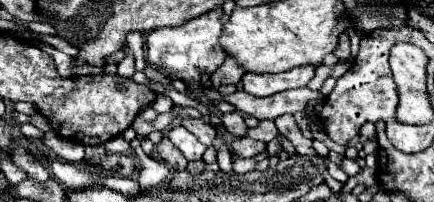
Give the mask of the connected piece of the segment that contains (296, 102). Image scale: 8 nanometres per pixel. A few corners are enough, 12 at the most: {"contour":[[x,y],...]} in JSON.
{"contour":[[203,88],[213,102],[229,102],[257,120],[279,118],[321,98],[309,88],[285,90],[267,98],[243,90],[219,94]]}

